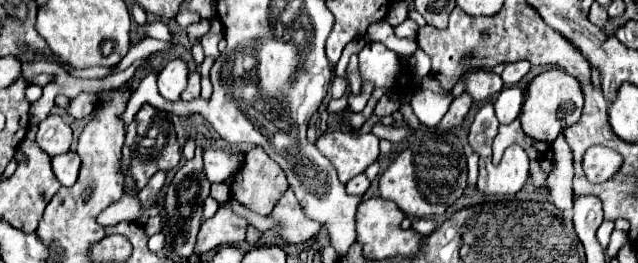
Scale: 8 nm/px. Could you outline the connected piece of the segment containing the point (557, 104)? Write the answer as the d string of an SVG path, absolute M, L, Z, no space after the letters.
M548 69L548 71L542 71L540 75L536 75L528 83L526 97L524 97L518 119L528 137L532 137L536 141L552 143L566 127L576 125L576 121L580 121L582 105L584 105L584 97L582 97L578 81L574 77L570 77L568 73L564 73L562 69Z

